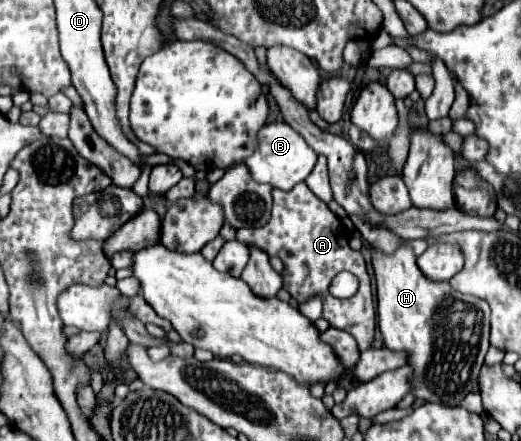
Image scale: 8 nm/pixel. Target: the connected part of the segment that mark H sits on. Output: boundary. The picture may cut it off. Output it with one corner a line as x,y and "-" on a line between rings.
407,243
399,245
391,255
387,255
387,253
383,253
383,251
375,249
375,247
371,247
371,265
373,265
375,281
377,281
377,325
379,325
379,331
381,331
381,335
383,335
383,341
385,341
385,345
387,345
389,349
393,349
393,351
407,351
407,353
409,353
409,365
415,369
411,393
413,393
415,397
427,399
427,401
431,401
431,403
443,403
443,405
453,405
453,407
459,405
459,401
461,401
467,393
471,393
471,391
477,387
479,369
481,369
483,357
485,357
485,353
487,353
487,349
489,349
489,313
491,313
491,311
489,311
489,307
487,307
487,301
481,301
479,297
473,297
473,295
463,295
463,293
455,291
449,283
433,283
431,279
427,279
427,277
419,271
419,267
417,267
417,257
415,253
413,253
413,249
411,249

